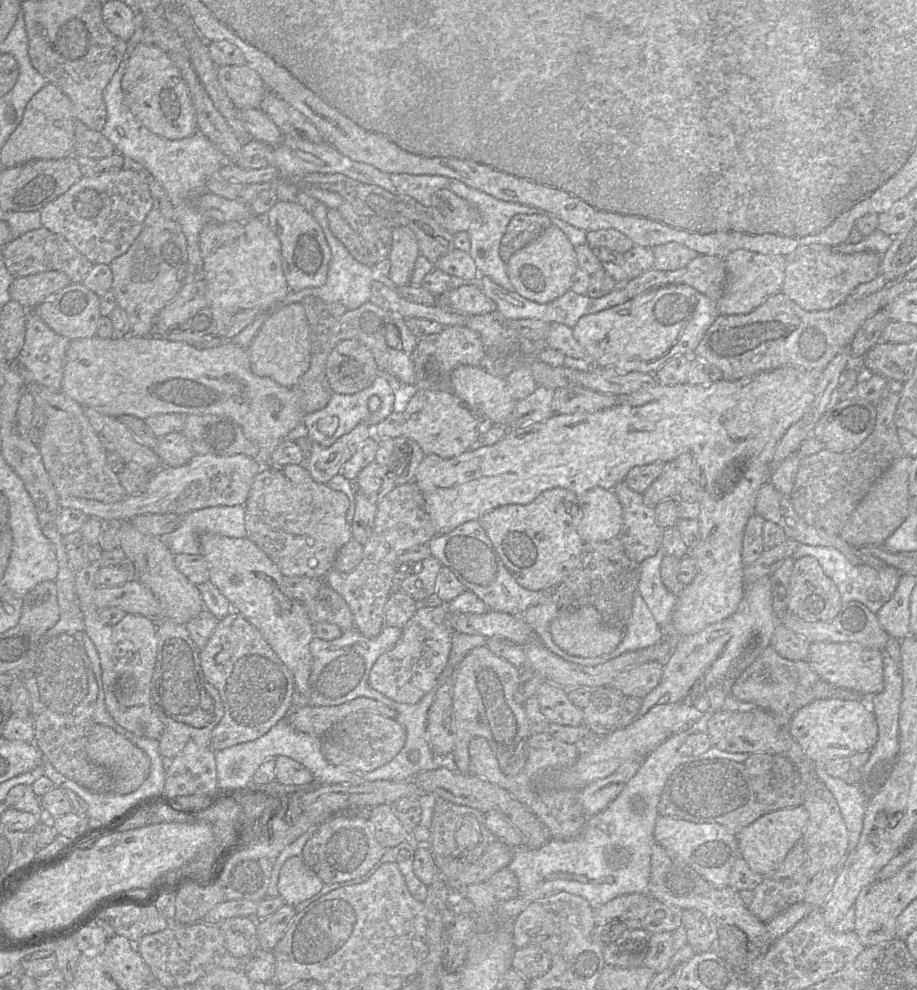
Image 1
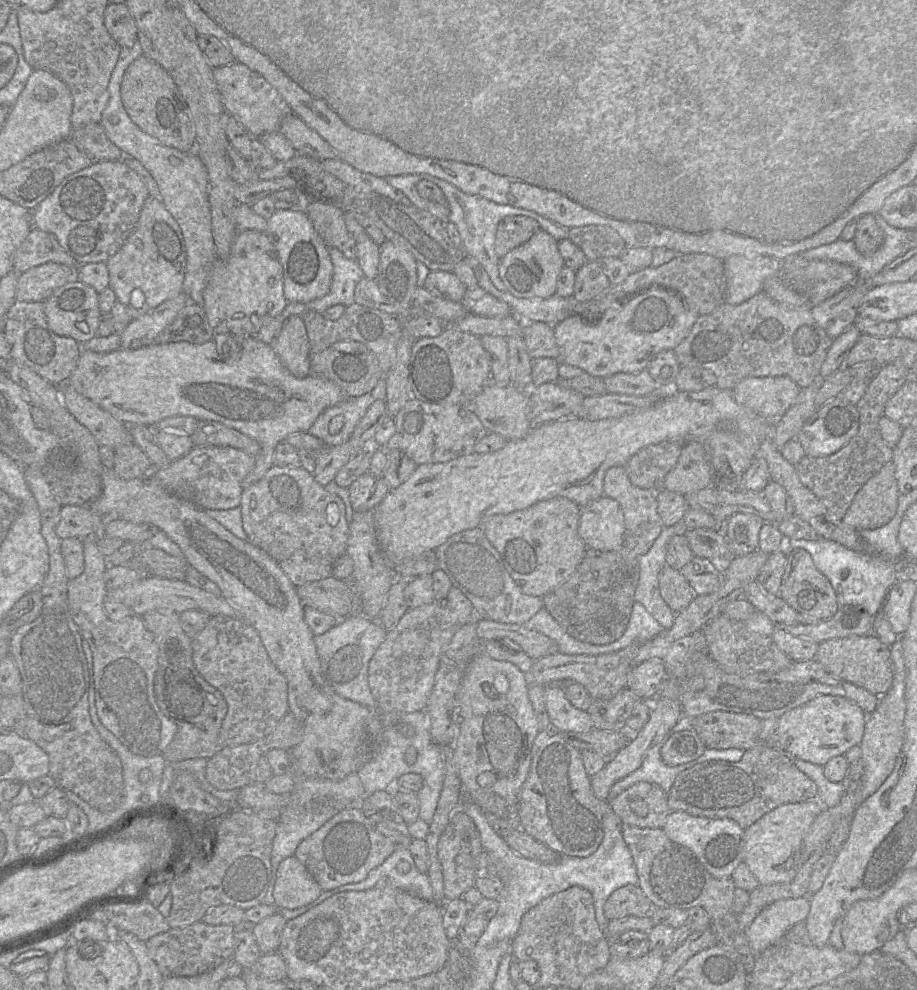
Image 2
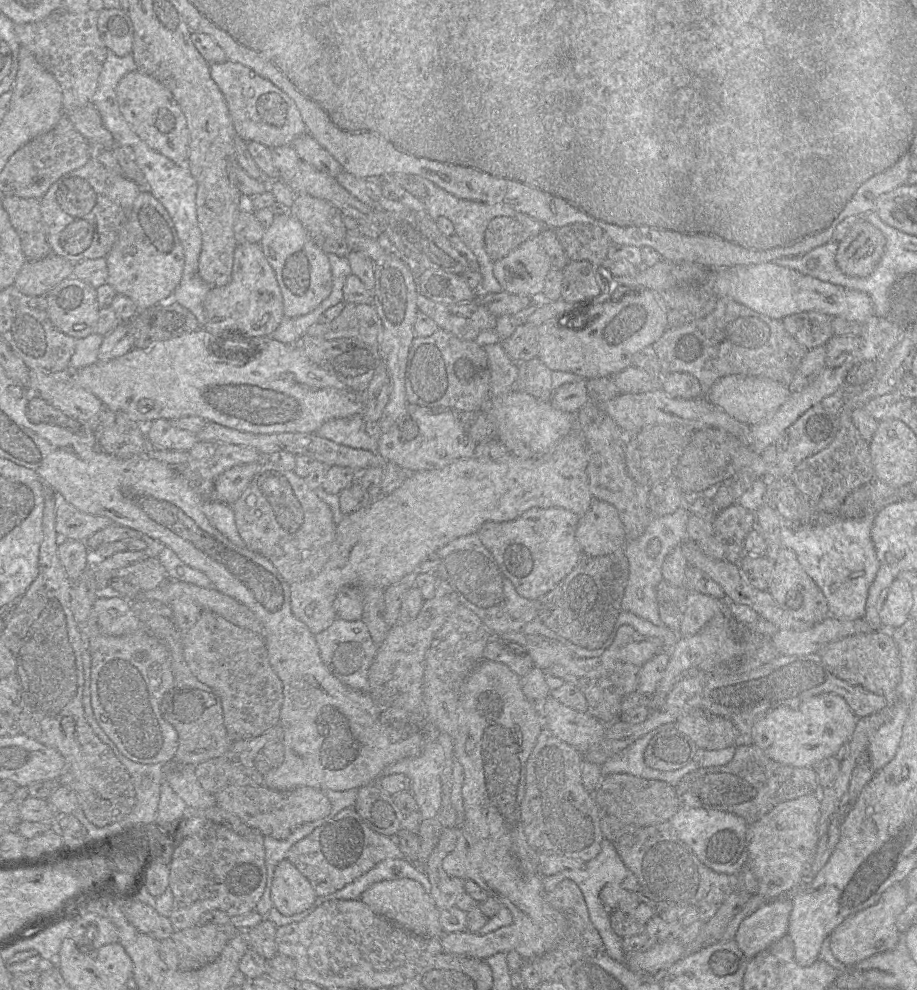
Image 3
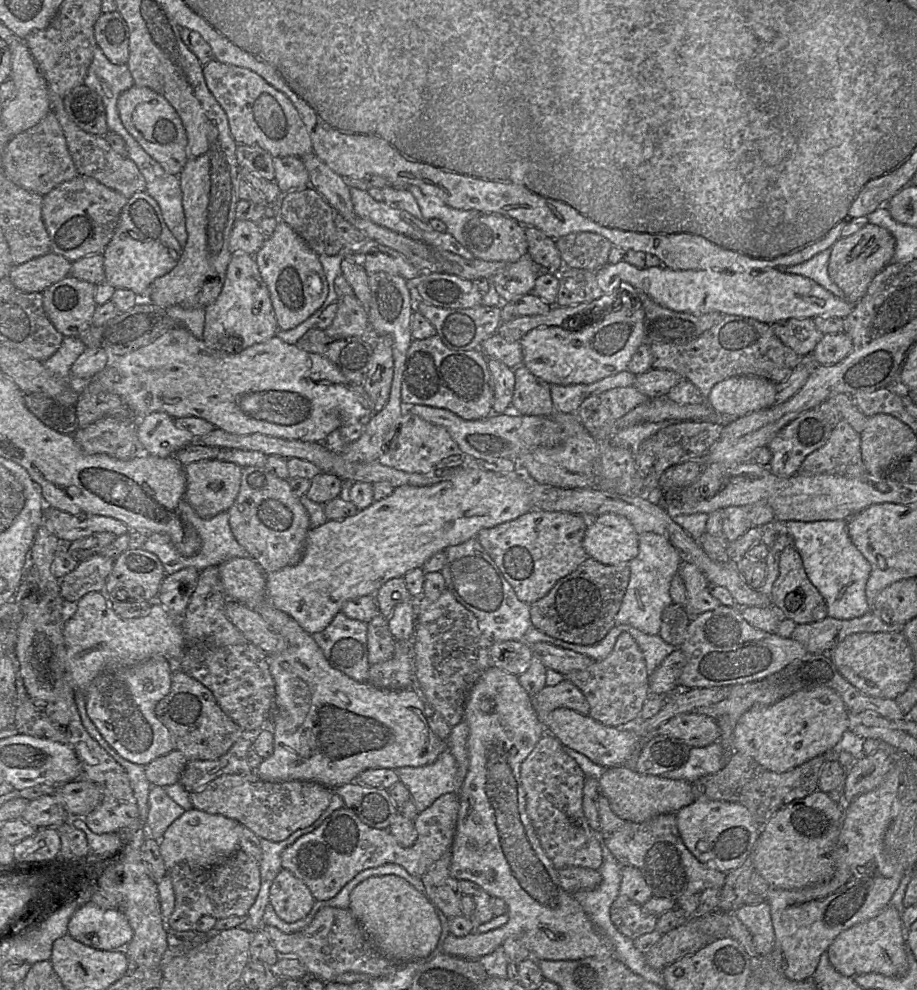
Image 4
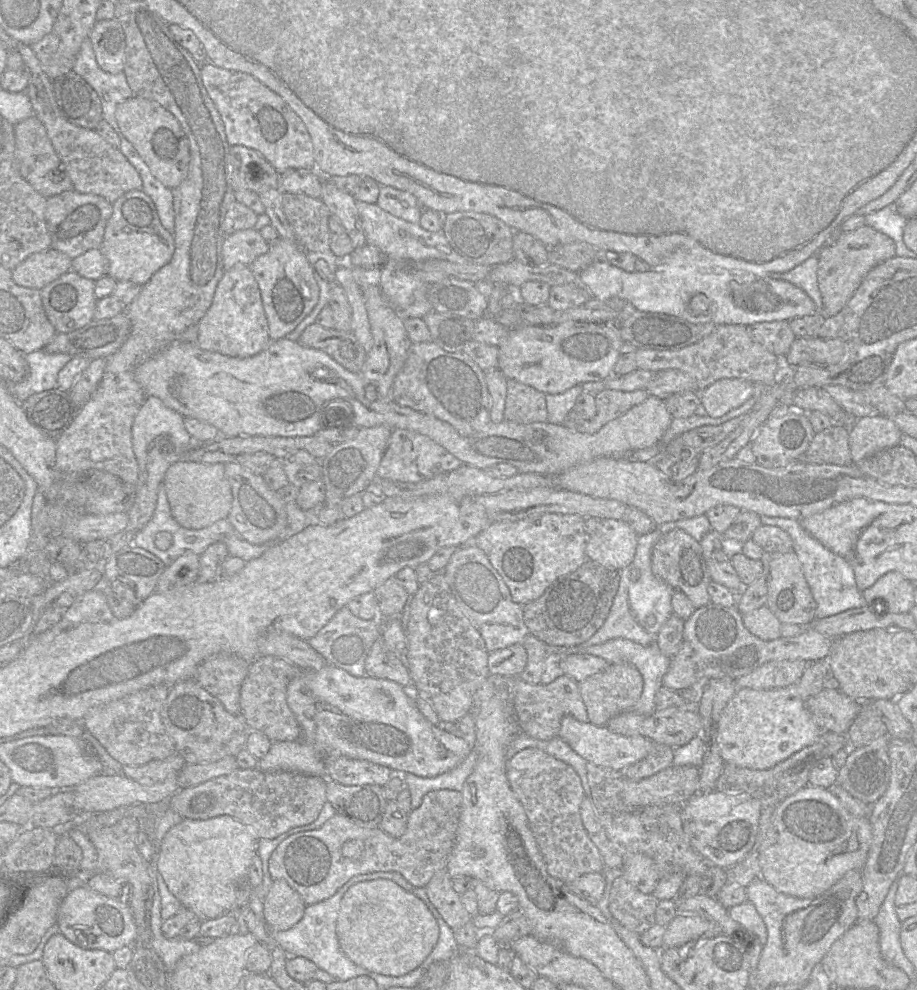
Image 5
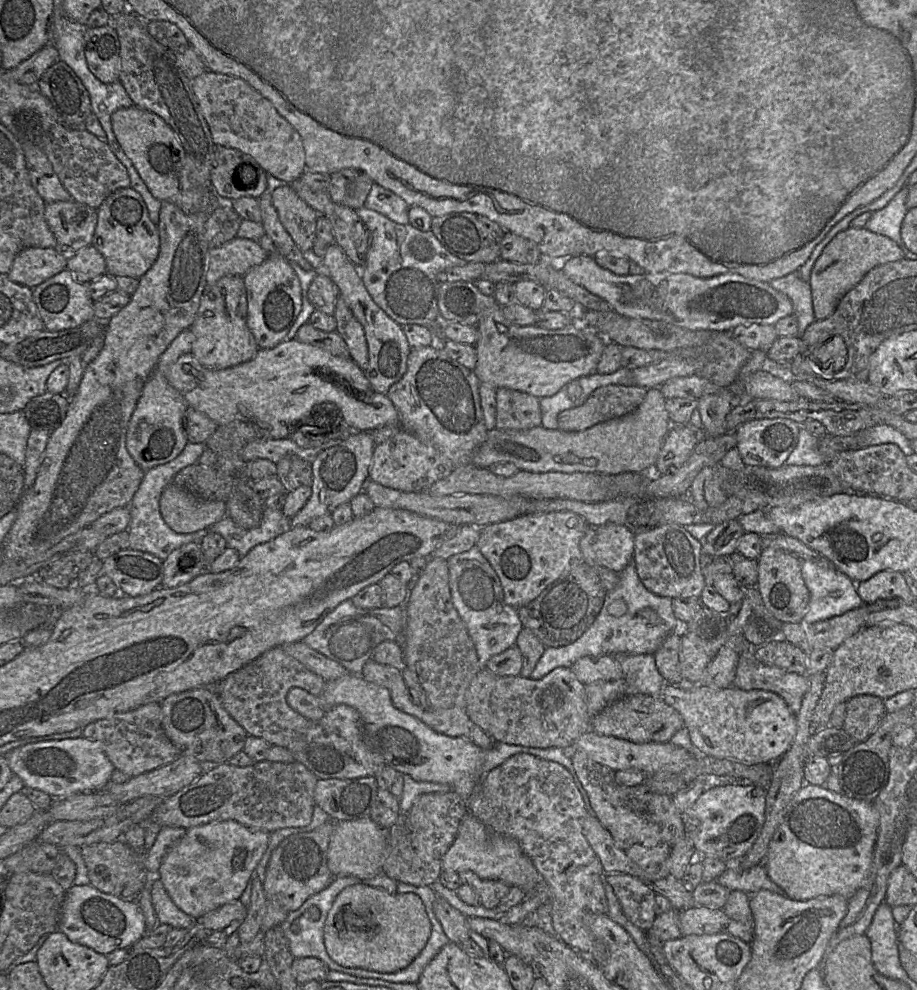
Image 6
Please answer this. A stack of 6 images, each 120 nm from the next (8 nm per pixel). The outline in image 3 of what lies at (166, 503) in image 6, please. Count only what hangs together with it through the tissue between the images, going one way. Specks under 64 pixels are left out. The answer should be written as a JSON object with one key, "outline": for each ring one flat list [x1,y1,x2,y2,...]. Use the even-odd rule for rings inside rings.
{"outline":[[261,462,238,465,222,473,214,484,214,501,233,505,243,494]]}

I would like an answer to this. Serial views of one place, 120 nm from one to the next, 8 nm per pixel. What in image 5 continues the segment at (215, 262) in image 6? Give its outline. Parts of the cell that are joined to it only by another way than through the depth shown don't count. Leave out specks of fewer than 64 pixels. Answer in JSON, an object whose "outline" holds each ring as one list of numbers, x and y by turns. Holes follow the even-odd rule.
{"outline":[[254,228,240,230,227,236,222,244,224,271,237,264,250,266,260,255,269,250,269,244]]}

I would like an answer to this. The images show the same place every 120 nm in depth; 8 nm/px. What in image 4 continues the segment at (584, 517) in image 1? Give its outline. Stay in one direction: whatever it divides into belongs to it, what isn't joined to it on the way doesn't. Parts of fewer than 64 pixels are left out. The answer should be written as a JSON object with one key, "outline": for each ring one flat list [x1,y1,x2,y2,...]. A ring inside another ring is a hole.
{"outline":[[612,513,602,514,587,526,583,539,583,548,588,557,602,564,628,563,638,554,638,534,624,516]]}

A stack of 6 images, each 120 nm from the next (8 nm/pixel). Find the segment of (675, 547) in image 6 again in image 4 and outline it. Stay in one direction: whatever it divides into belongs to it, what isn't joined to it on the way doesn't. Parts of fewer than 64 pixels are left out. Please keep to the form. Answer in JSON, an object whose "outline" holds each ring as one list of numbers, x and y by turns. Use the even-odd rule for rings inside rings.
{"outline":[[682,560,677,573,685,584,687,597,684,607,691,619,721,605,721,602,708,592,708,580,695,564]]}

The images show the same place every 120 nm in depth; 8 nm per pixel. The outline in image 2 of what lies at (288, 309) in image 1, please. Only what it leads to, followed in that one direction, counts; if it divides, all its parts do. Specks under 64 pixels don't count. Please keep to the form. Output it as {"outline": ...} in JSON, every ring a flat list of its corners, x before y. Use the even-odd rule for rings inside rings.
{"outline":[[290,316,270,345,293,376,305,378,311,374,310,344,303,316]]}

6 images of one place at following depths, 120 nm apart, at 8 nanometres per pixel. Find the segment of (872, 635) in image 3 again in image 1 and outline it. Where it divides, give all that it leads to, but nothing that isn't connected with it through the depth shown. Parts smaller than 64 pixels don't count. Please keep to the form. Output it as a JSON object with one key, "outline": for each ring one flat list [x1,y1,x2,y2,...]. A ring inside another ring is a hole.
{"outline":[[812,642,808,663,815,673,831,685,845,688,864,698,870,698,884,689,883,660,885,653,858,643]]}

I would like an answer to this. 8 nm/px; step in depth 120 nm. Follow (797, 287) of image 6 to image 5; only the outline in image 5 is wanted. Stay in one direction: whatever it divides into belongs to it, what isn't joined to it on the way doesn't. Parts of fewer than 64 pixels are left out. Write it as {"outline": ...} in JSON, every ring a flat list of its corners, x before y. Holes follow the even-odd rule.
{"outline":[[813,255,794,269,785,273,773,273,771,278,789,282,802,289,814,302,817,314,823,314,823,300,818,287,818,255]]}

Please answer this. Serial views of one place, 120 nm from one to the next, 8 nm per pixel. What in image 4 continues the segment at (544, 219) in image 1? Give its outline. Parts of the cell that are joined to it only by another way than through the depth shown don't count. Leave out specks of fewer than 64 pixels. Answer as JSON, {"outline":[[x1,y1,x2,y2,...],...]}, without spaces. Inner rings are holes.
{"outline":[[479,214,463,230,465,248,486,262,513,263,527,254,525,226,500,214]]}

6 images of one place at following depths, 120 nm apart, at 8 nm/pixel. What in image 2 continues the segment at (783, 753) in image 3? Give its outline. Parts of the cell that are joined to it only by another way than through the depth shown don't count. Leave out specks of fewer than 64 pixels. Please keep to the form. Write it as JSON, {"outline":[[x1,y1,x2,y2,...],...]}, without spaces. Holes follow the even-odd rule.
{"outline":[[820,695,789,710,777,719,775,746,790,755,812,764,824,766,831,758,843,756,851,747,860,745,867,713,845,697]]}

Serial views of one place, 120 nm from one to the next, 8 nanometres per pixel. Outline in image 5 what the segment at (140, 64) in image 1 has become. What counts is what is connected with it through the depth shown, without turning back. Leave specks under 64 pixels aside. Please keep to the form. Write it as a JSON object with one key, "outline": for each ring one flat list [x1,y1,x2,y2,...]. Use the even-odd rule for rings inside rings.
{"outline":[[135,95,117,105,115,119,152,175,171,190,179,186,188,173,190,144,177,119,158,103]]}

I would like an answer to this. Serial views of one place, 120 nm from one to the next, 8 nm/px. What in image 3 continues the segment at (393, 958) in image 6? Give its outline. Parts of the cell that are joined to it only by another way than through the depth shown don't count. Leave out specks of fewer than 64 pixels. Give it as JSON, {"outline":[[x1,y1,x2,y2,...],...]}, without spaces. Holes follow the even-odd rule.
{"outline":[[400,878,383,880,369,886,360,896,376,914,385,917,399,927,425,938,441,937,443,930,440,924,440,912,431,896,422,885,413,879]]}

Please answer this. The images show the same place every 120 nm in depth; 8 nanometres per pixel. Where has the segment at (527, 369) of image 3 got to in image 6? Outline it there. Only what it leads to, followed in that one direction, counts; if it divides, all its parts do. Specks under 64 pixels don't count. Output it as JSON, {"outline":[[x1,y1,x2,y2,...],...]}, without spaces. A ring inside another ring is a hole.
{"outline":[[497,389,495,429,529,430,540,426,541,421,540,398,517,390]]}

